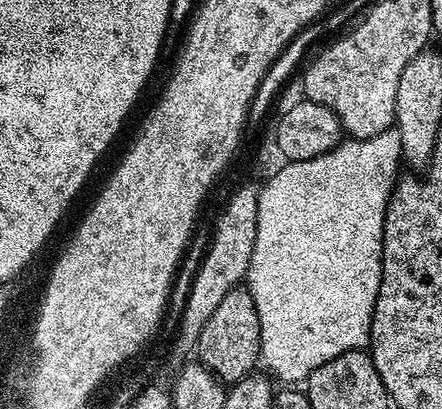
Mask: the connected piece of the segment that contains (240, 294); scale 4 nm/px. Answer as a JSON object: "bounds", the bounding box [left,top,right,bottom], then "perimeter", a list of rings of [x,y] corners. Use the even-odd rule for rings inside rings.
{"bounds":[195,286,261,386],"perimeter":[[[237,286],[218,302],[218,310],[210,314],[206,326],[202,326],[202,334],[196,339],[195,355],[199,363],[213,373],[225,385],[231,386],[242,378],[253,375],[261,363],[260,358],[260,323],[258,310],[254,306],[254,298],[247,287]]]}

